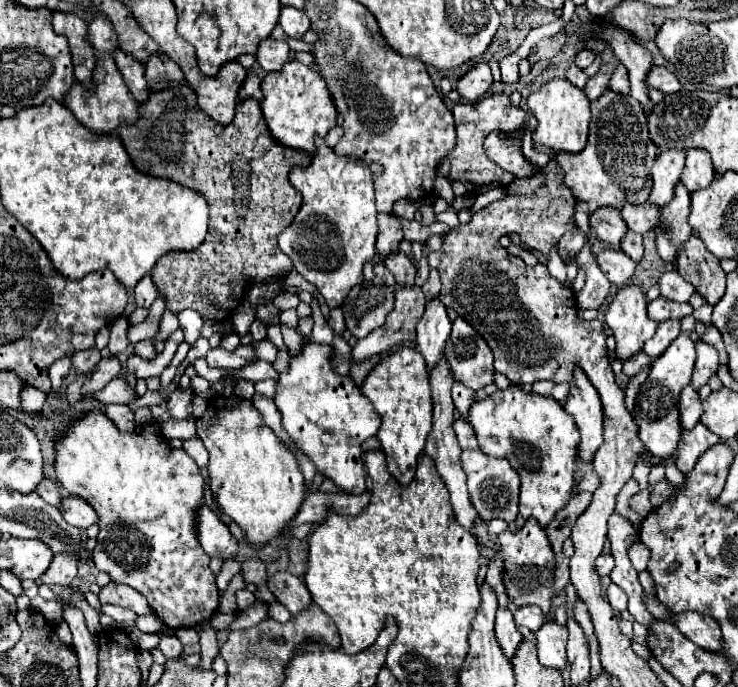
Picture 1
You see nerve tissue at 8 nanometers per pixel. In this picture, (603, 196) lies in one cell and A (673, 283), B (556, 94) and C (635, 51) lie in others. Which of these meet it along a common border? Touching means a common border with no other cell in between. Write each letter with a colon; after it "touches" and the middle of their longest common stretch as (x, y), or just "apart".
A: apart
B: touches (587, 135)
C: touches (639, 104)

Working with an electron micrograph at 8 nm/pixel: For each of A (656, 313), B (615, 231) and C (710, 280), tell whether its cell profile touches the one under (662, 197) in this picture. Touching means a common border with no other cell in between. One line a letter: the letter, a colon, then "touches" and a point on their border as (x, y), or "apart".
A: apart
B: apart
C: apart

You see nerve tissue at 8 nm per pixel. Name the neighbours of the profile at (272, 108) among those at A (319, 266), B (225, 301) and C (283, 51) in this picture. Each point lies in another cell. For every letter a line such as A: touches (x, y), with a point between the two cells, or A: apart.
A: touches (314, 143)
B: touches (276, 138)
C: touches (280, 68)

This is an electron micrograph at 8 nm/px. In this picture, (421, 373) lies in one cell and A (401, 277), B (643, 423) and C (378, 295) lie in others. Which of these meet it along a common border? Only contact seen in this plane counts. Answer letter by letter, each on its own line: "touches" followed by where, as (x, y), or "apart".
A: apart
B: apart
C: apart

